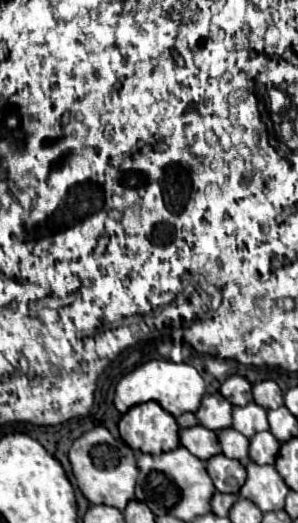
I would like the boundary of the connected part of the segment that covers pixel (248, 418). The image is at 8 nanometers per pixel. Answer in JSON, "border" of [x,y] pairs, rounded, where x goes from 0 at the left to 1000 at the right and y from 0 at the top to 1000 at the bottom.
{"border":[[[839,767],[826,778],[785,778],[785,809],[779,816],[805,824],[826,836],[846,836],[852,828],[893,824],[899,820],[899,801],[893,801],[893,782]]]}

